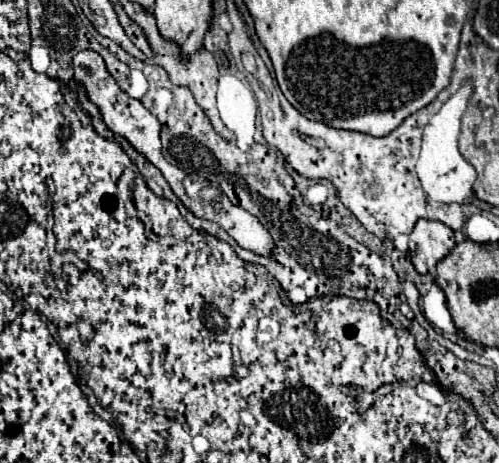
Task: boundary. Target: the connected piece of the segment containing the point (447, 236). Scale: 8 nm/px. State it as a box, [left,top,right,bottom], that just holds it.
[409,218,453,274]

